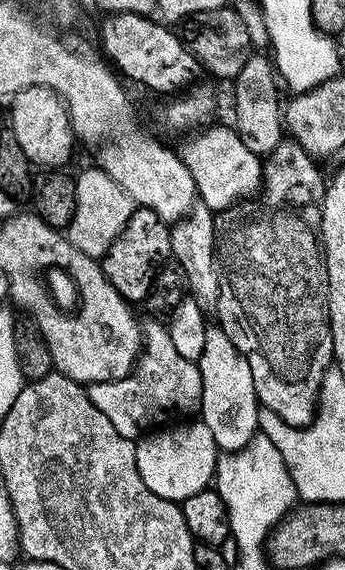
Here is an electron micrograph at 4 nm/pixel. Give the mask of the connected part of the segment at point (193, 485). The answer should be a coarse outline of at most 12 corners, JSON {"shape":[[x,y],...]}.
{"shape":[[200,420],[137,442],[147,488],[180,502],[212,483],[219,451]]}

